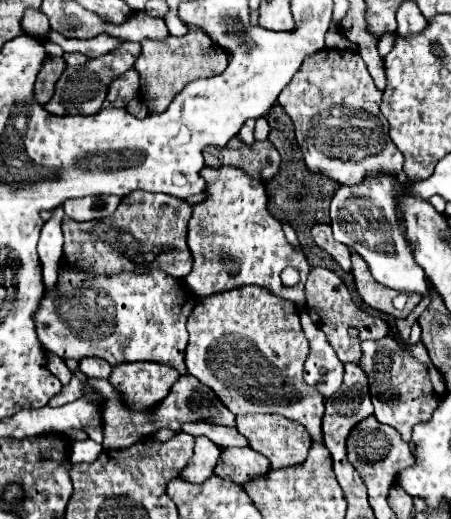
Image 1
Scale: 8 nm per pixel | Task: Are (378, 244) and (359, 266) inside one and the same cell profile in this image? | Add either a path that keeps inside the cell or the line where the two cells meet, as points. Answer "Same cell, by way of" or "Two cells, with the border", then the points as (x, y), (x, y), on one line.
Two cells, with the border (353, 252), (360, 254), (361, 259), (368, 263), (369, 271), (377, 283), (401, 293)

